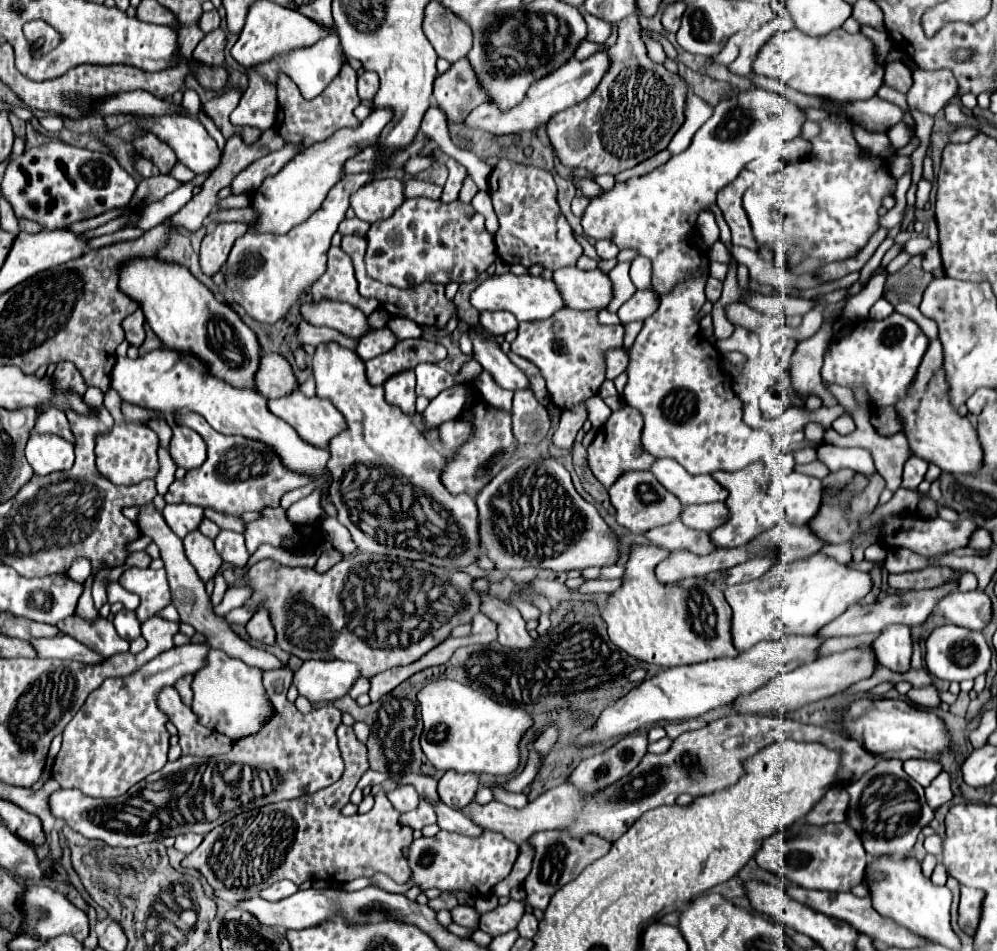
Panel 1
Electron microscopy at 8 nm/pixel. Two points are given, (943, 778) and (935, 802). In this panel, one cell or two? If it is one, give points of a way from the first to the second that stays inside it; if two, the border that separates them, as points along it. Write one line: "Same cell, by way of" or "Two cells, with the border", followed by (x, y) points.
Same cell, by way of (939, 794)

